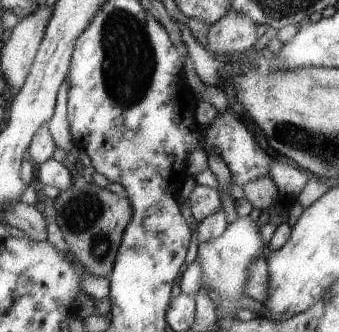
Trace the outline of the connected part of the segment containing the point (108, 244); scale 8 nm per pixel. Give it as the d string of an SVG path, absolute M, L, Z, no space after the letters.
M78 179L61 190L53 203L56 222L75 261L86 265L89 274L96 278L108 278L118 257L123 235L135 213L131 201L107 188L98 187L94 182L86 183L85 180Z

